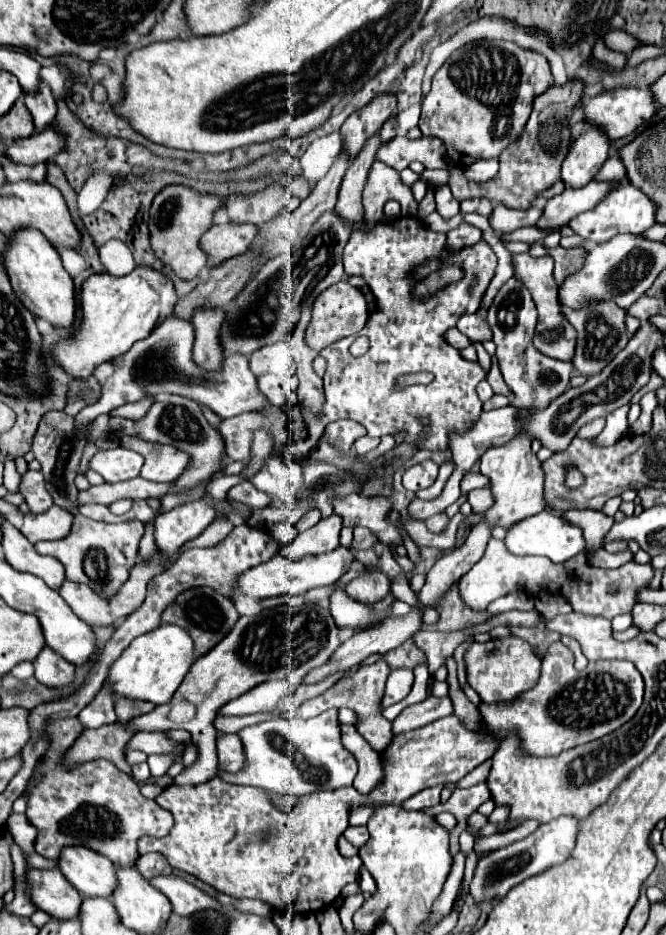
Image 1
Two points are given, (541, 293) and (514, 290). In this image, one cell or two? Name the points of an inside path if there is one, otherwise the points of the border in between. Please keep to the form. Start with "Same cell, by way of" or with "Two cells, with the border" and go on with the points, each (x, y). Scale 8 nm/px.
Two cells, with the border (514, 276), (523, 281), (524, 285), (530, 290), (532, 299), (537, 307), (537, 328), (535, 328), (533, 338), (533, 344), (536, 348)

